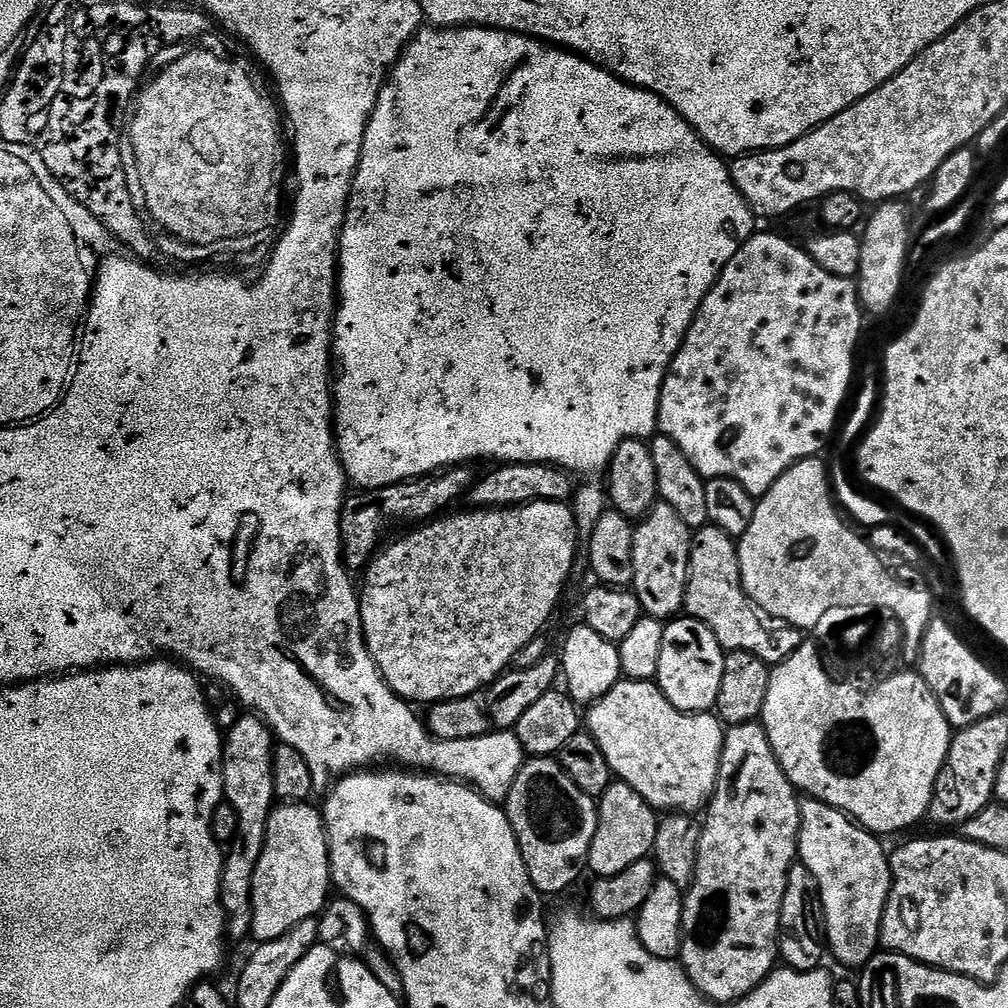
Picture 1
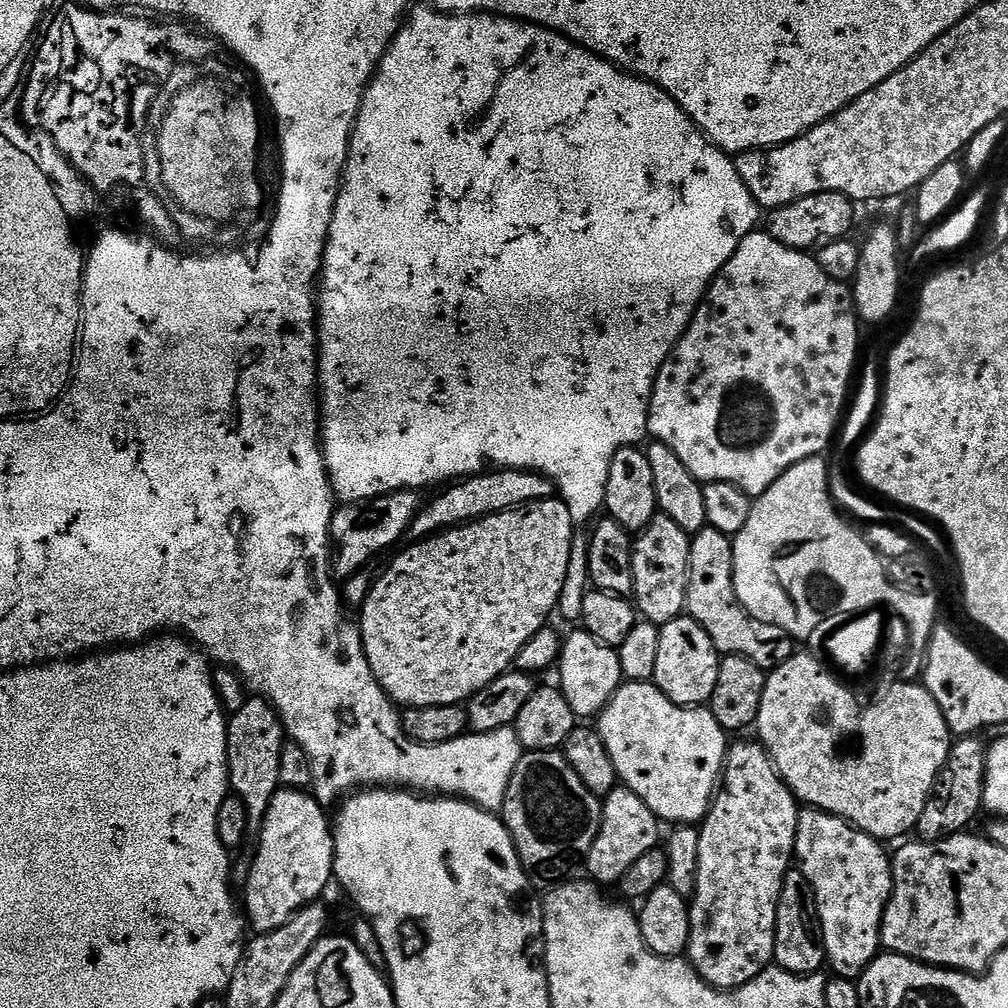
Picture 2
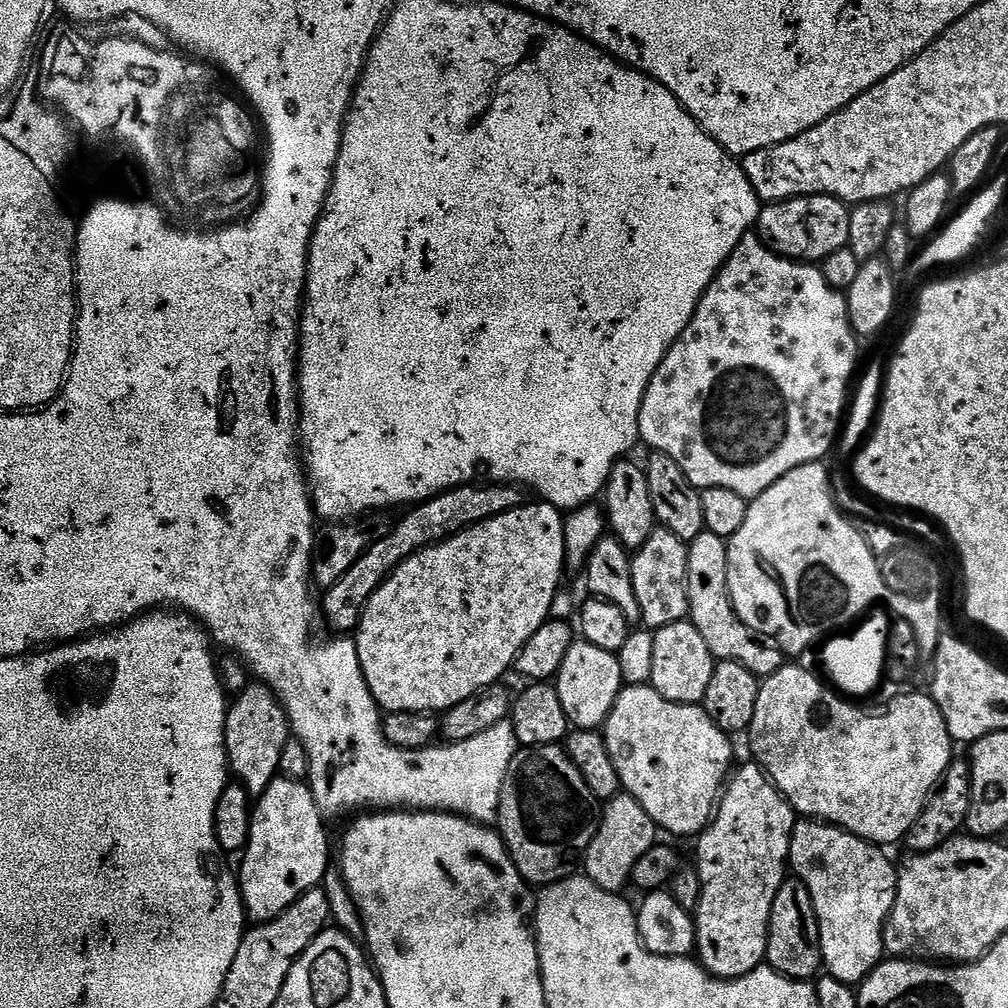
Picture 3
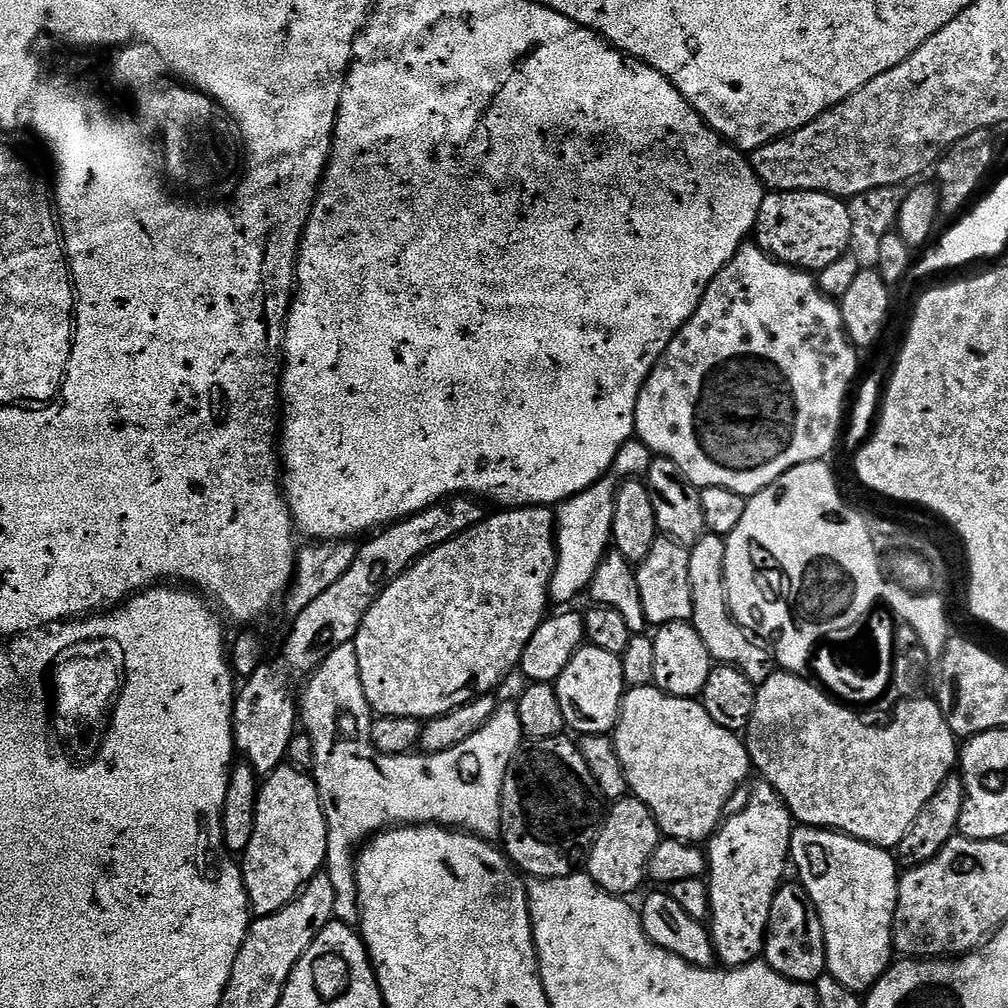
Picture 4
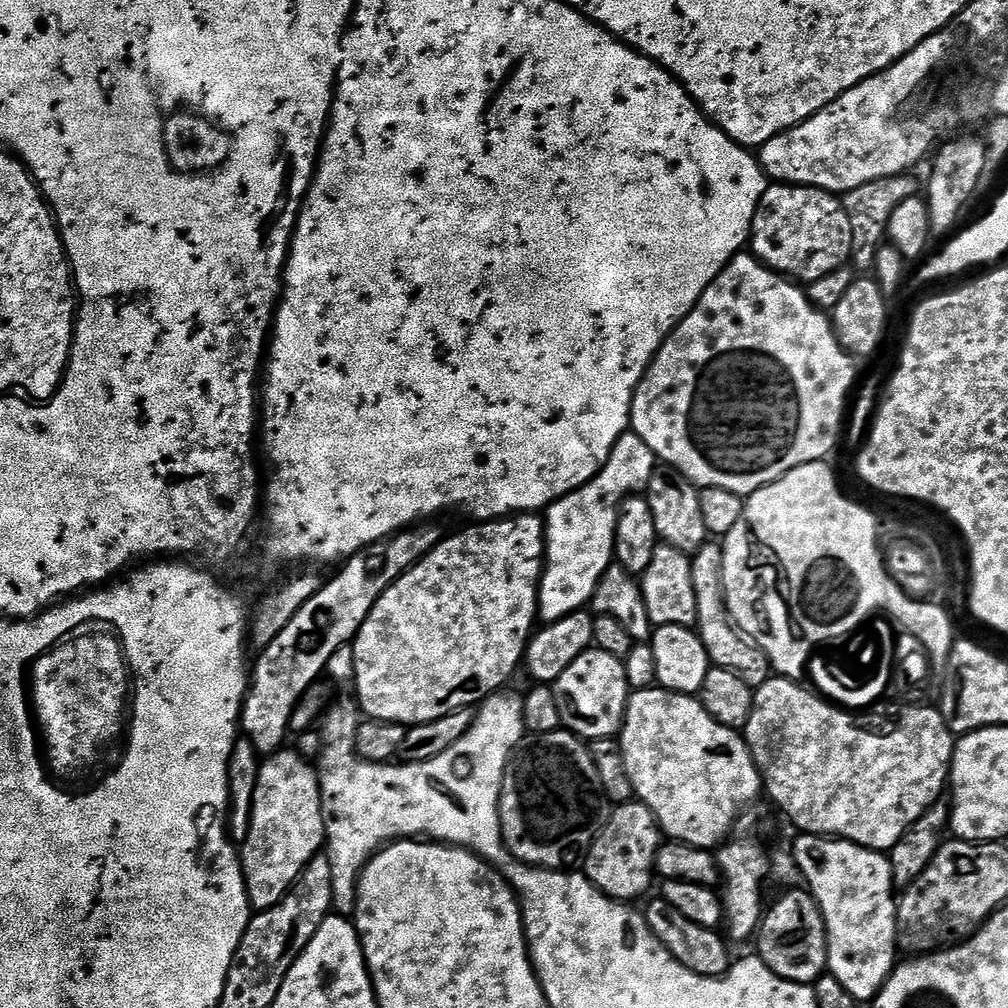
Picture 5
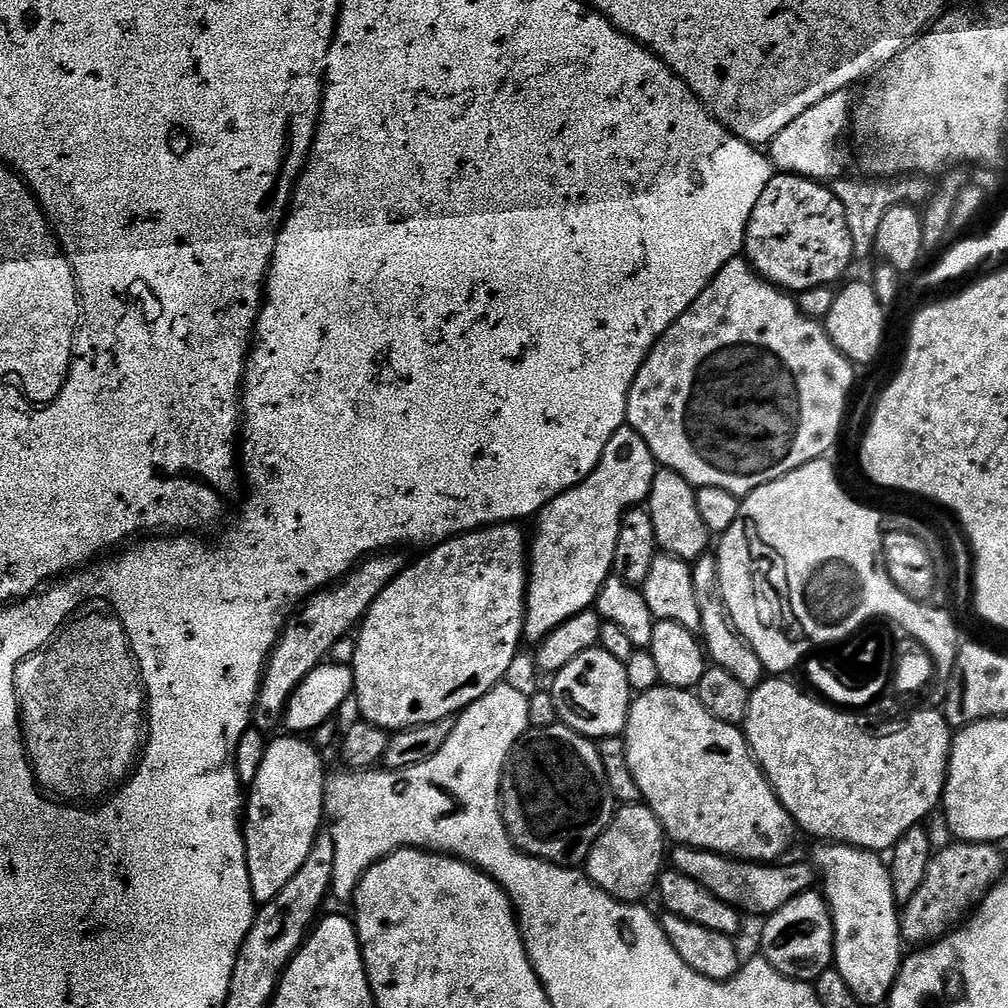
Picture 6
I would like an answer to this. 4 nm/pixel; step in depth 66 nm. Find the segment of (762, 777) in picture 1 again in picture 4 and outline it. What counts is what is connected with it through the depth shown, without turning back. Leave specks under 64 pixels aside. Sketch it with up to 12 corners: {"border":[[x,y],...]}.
{"border":[[769,784],[706,844],[712,945],[761,959],[790,868],[792,811]]}

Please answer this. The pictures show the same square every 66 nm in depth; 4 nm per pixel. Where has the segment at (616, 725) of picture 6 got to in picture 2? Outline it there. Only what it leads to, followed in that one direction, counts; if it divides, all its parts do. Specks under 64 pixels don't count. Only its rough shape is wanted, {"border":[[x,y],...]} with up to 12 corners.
{"border":[[577,630],[558,687],[577,718],[599,717],[624,680],[619,651]]}

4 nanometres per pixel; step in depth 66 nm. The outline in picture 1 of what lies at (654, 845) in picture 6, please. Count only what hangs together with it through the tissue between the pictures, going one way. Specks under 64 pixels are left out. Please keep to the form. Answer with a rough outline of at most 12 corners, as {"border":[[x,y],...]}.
{"border":[[626,783],[598,797],[586,865],[622,874],[652,856],[657,809]]}

